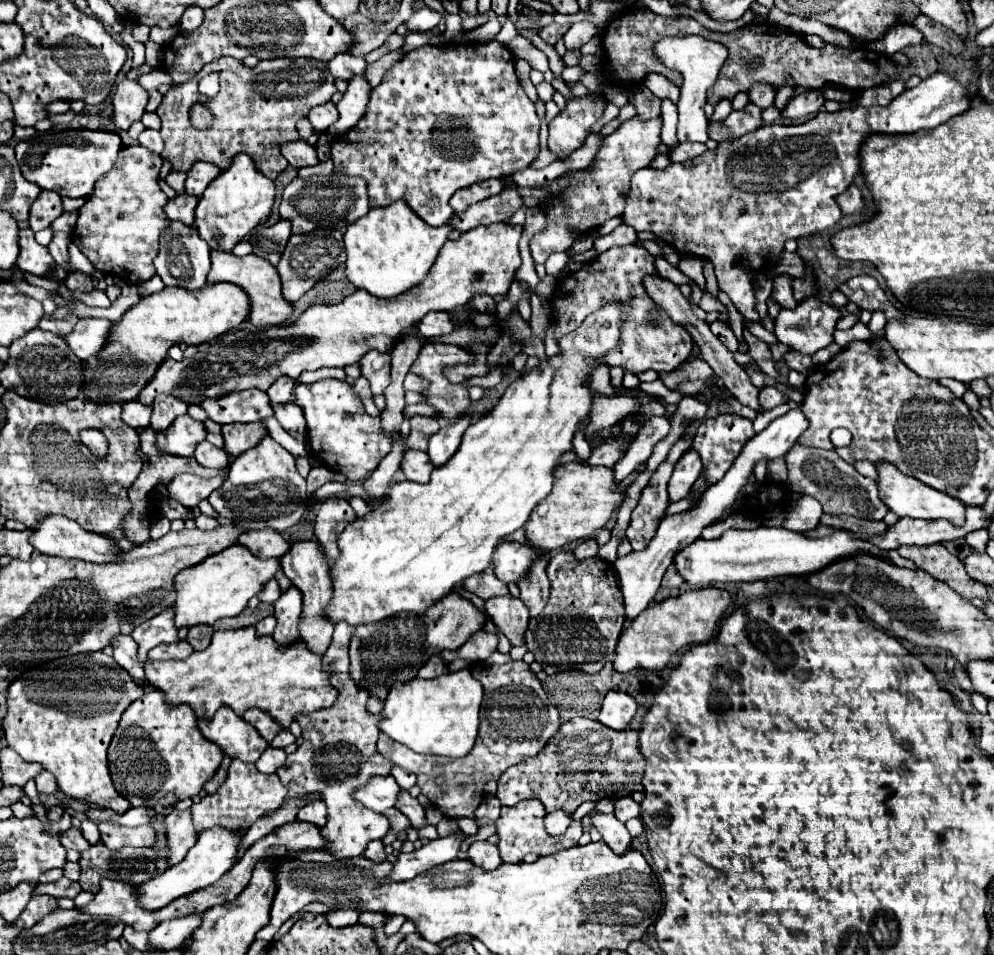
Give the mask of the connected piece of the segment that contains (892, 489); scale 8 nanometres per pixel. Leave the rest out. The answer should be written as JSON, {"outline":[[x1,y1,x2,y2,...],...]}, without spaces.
{"outline":[[885,462,885,466,877,466,879,472,879,496,885,502,885,506,895,512,897,516,909,516,909,518,923,518,923,520,931,520,931,518,945,518,949,520,953,526,963,526,965,524,965,504,945,492,937,492,929,486,925,486,923,482,917,482,915,478,909,478,905,474,901,474,895,466,889,466,889,462]]}

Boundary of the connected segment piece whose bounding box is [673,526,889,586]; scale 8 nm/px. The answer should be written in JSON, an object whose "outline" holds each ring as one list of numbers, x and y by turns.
{"outline":[[759,526,755,530,727,530,717,540,697,538,673,556,673,566,687,584,713,586,719,582,753,582,781,576,805,576,829,566,829,562,835,562,837,558,845,558,857,552,869,552,889,560,885,552,865,546,865,542,845,532,825,538,807,538,785,528]]}

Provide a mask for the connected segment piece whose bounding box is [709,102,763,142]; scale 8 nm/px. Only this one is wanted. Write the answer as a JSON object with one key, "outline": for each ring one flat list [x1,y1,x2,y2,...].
{"outline":[[747,102,747,106,743,110,735,110,727,116,725,122,709,122,709,138,717,140,717,142,729,142,729,140,737,140,747,132,757,130,759,126,763,126,761,120,761,108,753,102]]}

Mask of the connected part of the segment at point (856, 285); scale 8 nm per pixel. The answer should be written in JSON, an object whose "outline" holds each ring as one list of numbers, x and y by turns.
{"outline":[[859,275,853,277,843,284,841,292,855,302,857,306,861,306,863,310,883,310,887,314,887,318,901,318,901,312,897,312,891,302,887,300,885,292,879,288,877,280,867,275]]}

